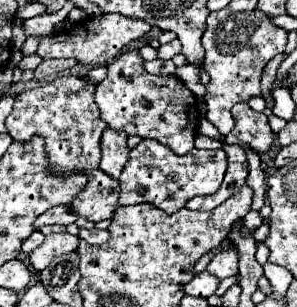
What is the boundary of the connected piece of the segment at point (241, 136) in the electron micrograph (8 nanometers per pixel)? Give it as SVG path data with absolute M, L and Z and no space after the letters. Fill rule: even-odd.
M236 103L232 107L232 117L234 117L236 125L230 131L230 135L226 135L226 139L224 139L226 143L234 143L234 145L246 143L258 153L268 151L272 147L274 133L270 129L264 113L256 113L246 103Z

